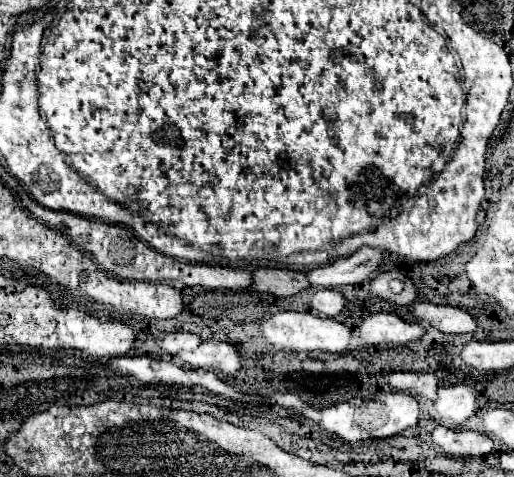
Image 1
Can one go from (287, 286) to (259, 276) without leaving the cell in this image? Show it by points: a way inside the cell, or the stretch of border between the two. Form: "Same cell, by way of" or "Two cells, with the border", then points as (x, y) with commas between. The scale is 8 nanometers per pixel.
Same cell, by way of (273, 282)

